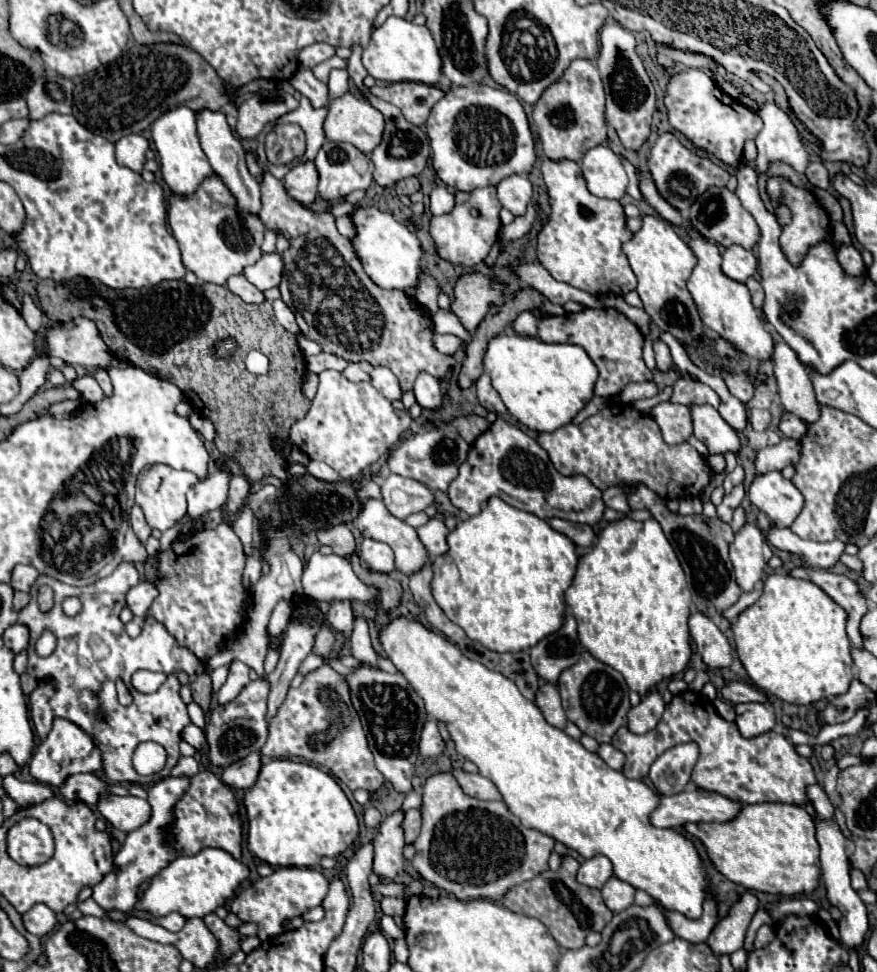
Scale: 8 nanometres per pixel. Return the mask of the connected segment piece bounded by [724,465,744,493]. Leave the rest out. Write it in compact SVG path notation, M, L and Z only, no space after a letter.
M738 465L732 473L728 473L728 477L724 479L724 489L726 489L726 493L730 493L736 485L740 485L744 481L744 469Z

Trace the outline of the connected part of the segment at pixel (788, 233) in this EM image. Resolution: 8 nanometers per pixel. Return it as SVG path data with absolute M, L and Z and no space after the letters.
M770 177L770 179L768 179L768 193L770 193L770 197L772 197L774 203L778 201L778 195L782 193L784 203L786 203L788 209L792 211L792 225L786 225L786 227L784 227L784 231L782 231L782 235L780 235L780 245L782 245L786 257L788 257L794 265L798 265L800 259L806 255L808 247L814 245L814 243L818 243L818 241L822 241L824 235L828 233L828 215L824 213L824 209L818 205L816 197L814 197L810 191L798 189L798 187L790 185L790 183L784 181L784 179Z

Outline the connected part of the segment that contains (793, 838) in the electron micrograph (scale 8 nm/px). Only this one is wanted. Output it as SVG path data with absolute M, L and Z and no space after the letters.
M782 803L746 805L734 821L688 823L688 833L698 837L716 869L734 883L772 895L800 895L816 891L822 881L814 819L806 809Z

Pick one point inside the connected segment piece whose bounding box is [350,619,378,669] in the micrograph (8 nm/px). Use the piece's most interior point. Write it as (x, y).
(360, 640)

